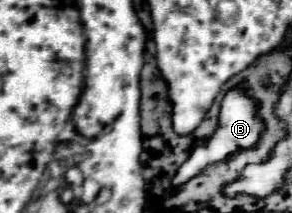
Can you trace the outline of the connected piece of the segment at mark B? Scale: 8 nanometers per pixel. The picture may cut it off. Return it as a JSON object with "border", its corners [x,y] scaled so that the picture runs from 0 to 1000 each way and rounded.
{"border":[[[829,385],[801,413],[788,413],[760,469],[753,498],[753,535],[747,535],[747,592],[733,610],[733,629],[719,648],[705,648],[685,685],[671,685],[658,704],[658,723],[637,742],[637,761],[603,798],[596,836],[589,836],[589,911],[610,901],[616,873],[630,873],[637,854],[651,854],[658,836],[671,836],[678,817],[692,817],[692,798],[705,798],[726,770],[767,761],[781,742],[795,742],[815,704],[863,704],[884,695],[897,629],[911,610],[904,563],[884,545],[890,516],[890,479],[849,441],[849,394]]]}

